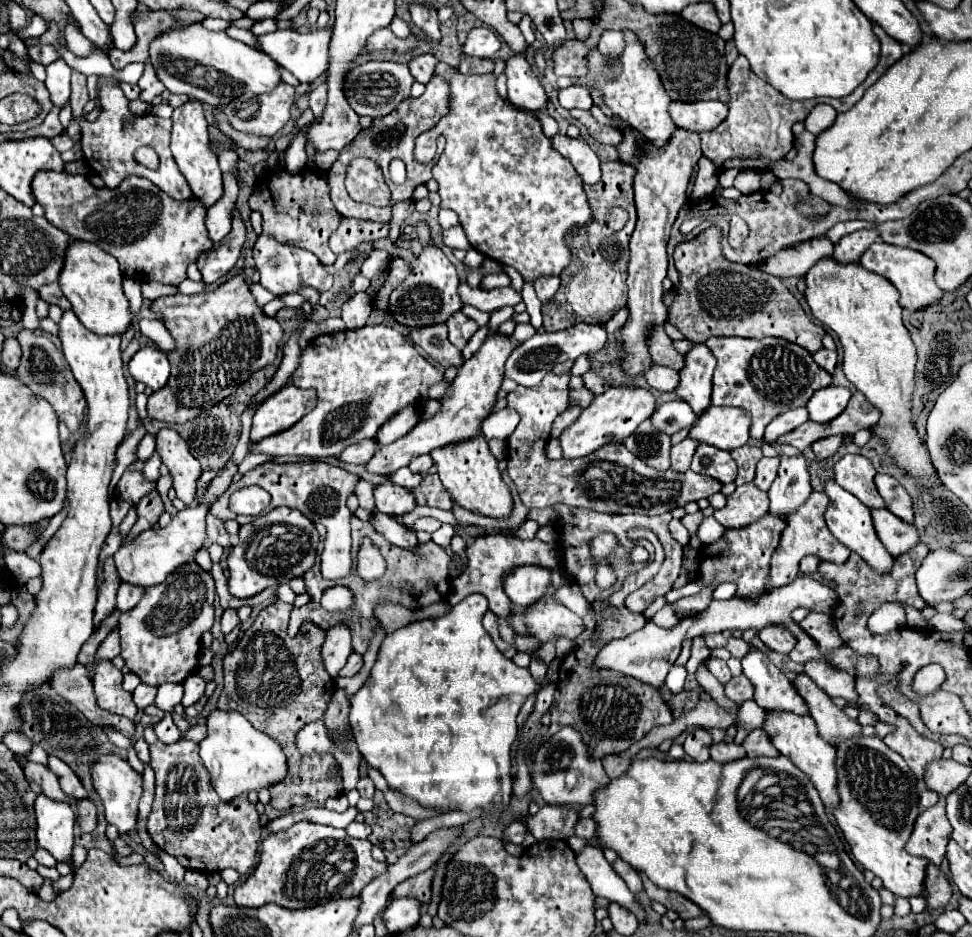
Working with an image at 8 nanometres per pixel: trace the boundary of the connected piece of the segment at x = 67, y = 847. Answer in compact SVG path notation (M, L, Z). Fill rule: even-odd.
M46 795L36 799L36 821L38 821L38 845L54 855L56 861L70 863L72 871L76 865L72 861L74 849L74 813L66 803L56 803Z

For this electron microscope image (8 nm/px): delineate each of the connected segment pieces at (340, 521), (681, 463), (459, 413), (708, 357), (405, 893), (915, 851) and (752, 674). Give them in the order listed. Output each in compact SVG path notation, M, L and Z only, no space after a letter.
M264 463L252 471L248 471L240 481L232 483L230 489L212 505L210 513L222 521L236 519L244 523L244 517L238 517L228 509L228 499L236 489L258 485L272 495L268 509L286 505L302 511L310 521L318 521L326 525L326 551L320 555L320 571L326 579L340 579L352 571L352 555L350 555L350 517L352 511L346 507L346 499L354 493L358 477L344 471L338 465L330 463Z
M686 437L682 443L674 445L672 447L672 455L670 455L672 469L674 471L686 471L690 467L692 455L694 455L698 445L700 445L700 441L692 441L692 437Z
M500 333L486 337L480 351L474 353L472 359L468 359L460 367L448 395L444 399L440 399L440 411L430 419L422 419L420 425L416 425L408 435L400 437L392 445L378 449L376 455L366 465L368 471L378 473L378 475L386 475L386 473L392 473L400 467L406 467L410 463L410 459L424 455L424 453L430 453L432 449L440 449L442 445L460 443L464 439L474 439L474 437L482 435L480 425L492 413L492 409L496 405L496 397L498 397L498 391L500 391L500 385L504 379L504 363L514 349L512 345L514 345L512 337L506 337Z
M694 345L694 349L686 355L686 365L680 371L680 385L676 395L684 399L696 417L704 409L708 409L712 395L712 373L716 367L714 355L706 349L706 345Z
M430 867L424 873L418 873L404 883L400 883L394 889L394 897L418 897L422 903L428 903L432 897L432 879L434 879L434 867Z
M940 799L934 807L918 815L912 837L906 843L906 851L912 855L926 857L934 865L940 865L946 855L950 833L952 833L952 827L946 819L944 799Z
M752 649L742 659L744 675L754 683L754 701L764 711L788 711L796 715L808 715L808 705L796 693L786 675L766 657L766 653Z

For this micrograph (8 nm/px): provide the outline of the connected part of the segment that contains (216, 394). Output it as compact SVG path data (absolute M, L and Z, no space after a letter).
M242 275L232 277L216 291L202 291L196 295L170 295L160 297L152 303L154 313L162 313L166 317L164 325L176 341L176 351L168 353L172 375L164 389L152 393L148 397L148 417L164 423L186 423L198 417L202 411L220 403L224 397L234 393L252 373L270 365L276 359L278 343L282 339L282 327L274 317L264 315L262 307L252 297L248 283Z

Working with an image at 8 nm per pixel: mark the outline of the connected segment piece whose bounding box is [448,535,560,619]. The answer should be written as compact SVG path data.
M506 535L476 537L468 545L466 553L468 553L468 567L464 569L464 573L458 579L454 579L450 583L454 595L448 595L448 603L456 605L464 597L472 595L472 593L480 593L488 599L490 611L496 613L496 617L502 617L502 619L506 619L508 613L512 611L510 609L510 599L504 597L504 589L500 585L504 573L508 573L508 571L512 571L514 567L520 567L520 565L540 565L540 567L546 567L546 569L554 569L554 567L560 565L560 545L544 543L540 539L524 541L524 539L518 539L518 537L512 537L512 535L508 535L508 537Z

